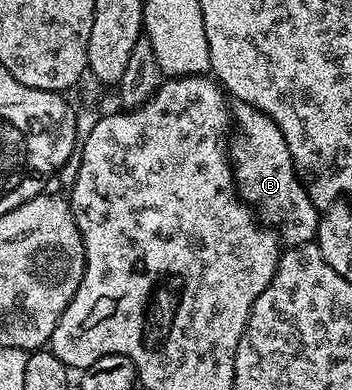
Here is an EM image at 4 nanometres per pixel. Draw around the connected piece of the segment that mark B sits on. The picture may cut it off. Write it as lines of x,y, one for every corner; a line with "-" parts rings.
241,102
235,103
232,108
232,120
236,125
236,132
238,128
238,137
233,137
232,143
228,148
228,155
232,161
232,167
234,170
234,183
236,185
236,191
241,196
243,202
250,205
251,209
256,213
257,219
261,221
263,225
269,226
271,229
276,230
277,235
281,237
287,245
293,246
295,244
309,244
318,235
318,221
320,219
320,210
315,207
312,202
312,198
306,193
306,188
303,186
302,181
298,179
298,172
294,169
294,163
292,162
292,154
290,153
290,147
288,142
284,138
284,134
280,130
280,126
276,126
276,122
270,117
265,116
260,110
256,110
250,104
244,104

